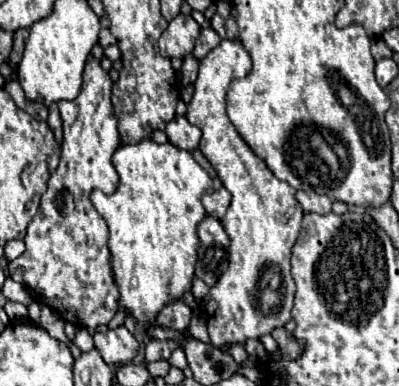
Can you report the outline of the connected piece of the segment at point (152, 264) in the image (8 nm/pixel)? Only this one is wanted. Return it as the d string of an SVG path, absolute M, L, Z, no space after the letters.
M142 140L134 146L120 146L112 156L112 164L120 176L118 190L114 194L94 190L90 200L96 212L106 220L110 228L108 250L114 282L120 290L118 304L136 320L136 324L142 330L148 330L152 328L152 320L166 304L180 300L192 288L196 250L200 246L196 226L206 216L206 210L200 200L210 188L212 180L198 166L198 162L192 158L188 150L182 150L170 142L156 144L154 140Z

